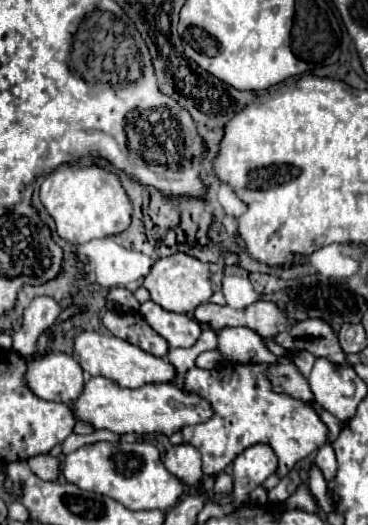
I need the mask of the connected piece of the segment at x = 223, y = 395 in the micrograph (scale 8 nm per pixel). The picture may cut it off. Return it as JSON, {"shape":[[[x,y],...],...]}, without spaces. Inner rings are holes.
{"shape":[[[222,362],[212,370],[192,368],[184,380],[184,392],[196,394],[208,400],[212,416],[206,422],[184,426],[182,438],[186,444],[202,452],[204,476],[224,472],[232,460],[254,444],[268,444],[276,452],[278,464],[276,473],[283,478],[294,468],[298,460],[312,454],[326,442],[326,426],[306,402],[294,400],[288,394],[278,394],[272,390],[268,380],[270,364],[228,364]]]}

